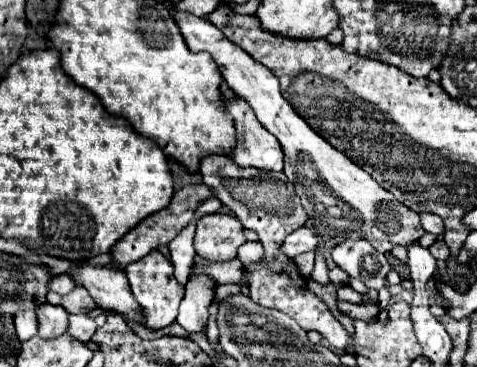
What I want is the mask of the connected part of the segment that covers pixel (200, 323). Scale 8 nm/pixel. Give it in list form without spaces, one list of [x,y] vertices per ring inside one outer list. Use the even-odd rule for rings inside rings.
[[[204,273],[190,275],[184,299],[180,303],[180,313],[176,319],[188,333],[206,329],[208,307],[214,299],[214,291],[216,291],[216,281],[210,275]]]

